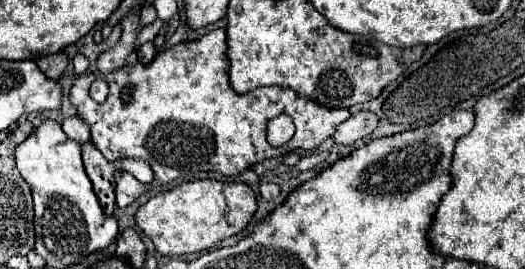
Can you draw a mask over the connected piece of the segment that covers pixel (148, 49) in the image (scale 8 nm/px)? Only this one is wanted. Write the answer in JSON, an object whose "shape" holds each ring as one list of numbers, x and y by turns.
{"shape":[[147,42,138,50,138,61,143,65,147,65,154,59,156,54,157,51,153,42]]}

